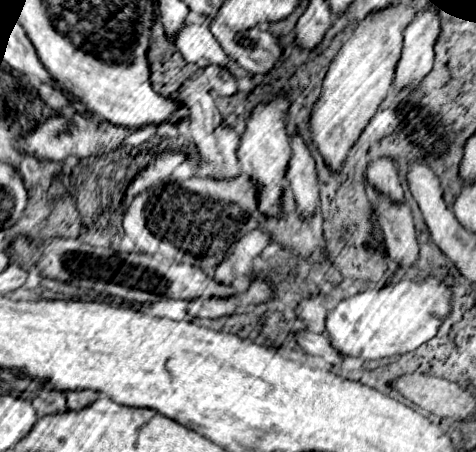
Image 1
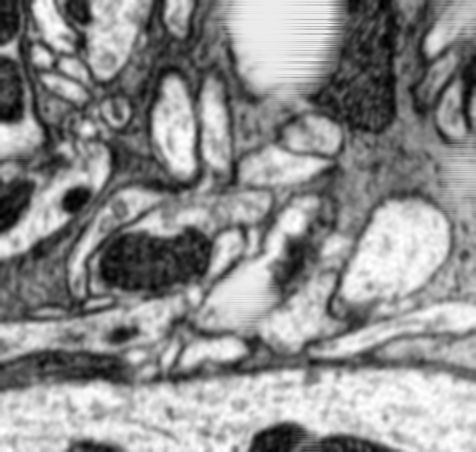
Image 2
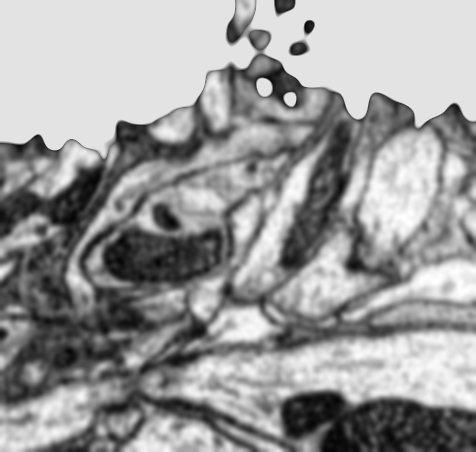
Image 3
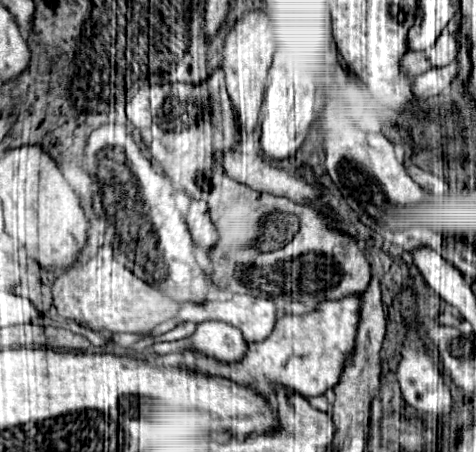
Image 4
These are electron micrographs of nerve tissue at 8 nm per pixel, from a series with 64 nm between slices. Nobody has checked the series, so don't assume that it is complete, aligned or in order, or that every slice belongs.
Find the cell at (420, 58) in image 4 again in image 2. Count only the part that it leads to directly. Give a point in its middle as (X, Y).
(74, 67)

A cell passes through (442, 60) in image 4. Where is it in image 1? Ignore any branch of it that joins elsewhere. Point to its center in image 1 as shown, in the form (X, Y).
(175, 12)

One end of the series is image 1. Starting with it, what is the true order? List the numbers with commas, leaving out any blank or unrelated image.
1, 2, 3, 4

